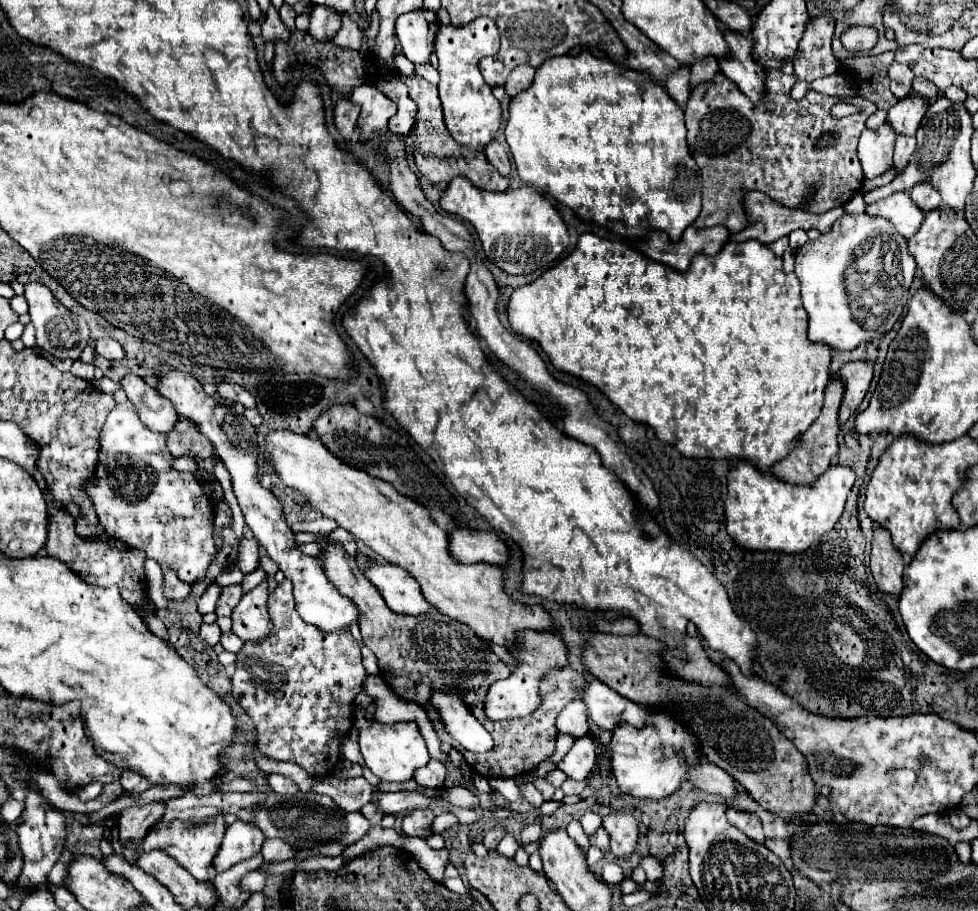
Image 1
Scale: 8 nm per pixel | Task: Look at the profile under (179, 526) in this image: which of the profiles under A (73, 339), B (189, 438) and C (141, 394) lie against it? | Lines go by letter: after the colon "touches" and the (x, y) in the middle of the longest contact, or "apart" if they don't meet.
A: apart
B: touches (167, 447)
C: touches (142, 420)

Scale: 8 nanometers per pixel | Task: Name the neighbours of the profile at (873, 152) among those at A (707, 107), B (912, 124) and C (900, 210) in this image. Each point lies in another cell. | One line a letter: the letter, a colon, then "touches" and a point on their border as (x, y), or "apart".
A: touches (857, 155)
B: touches (892, 127)
C: apart

